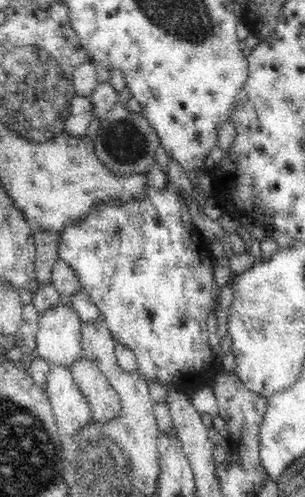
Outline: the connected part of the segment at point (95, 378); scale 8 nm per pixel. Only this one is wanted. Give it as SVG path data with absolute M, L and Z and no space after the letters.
M79 359L71 368L74 381L90 403L92 422L107 423L121 417L122 399L94 362Z

